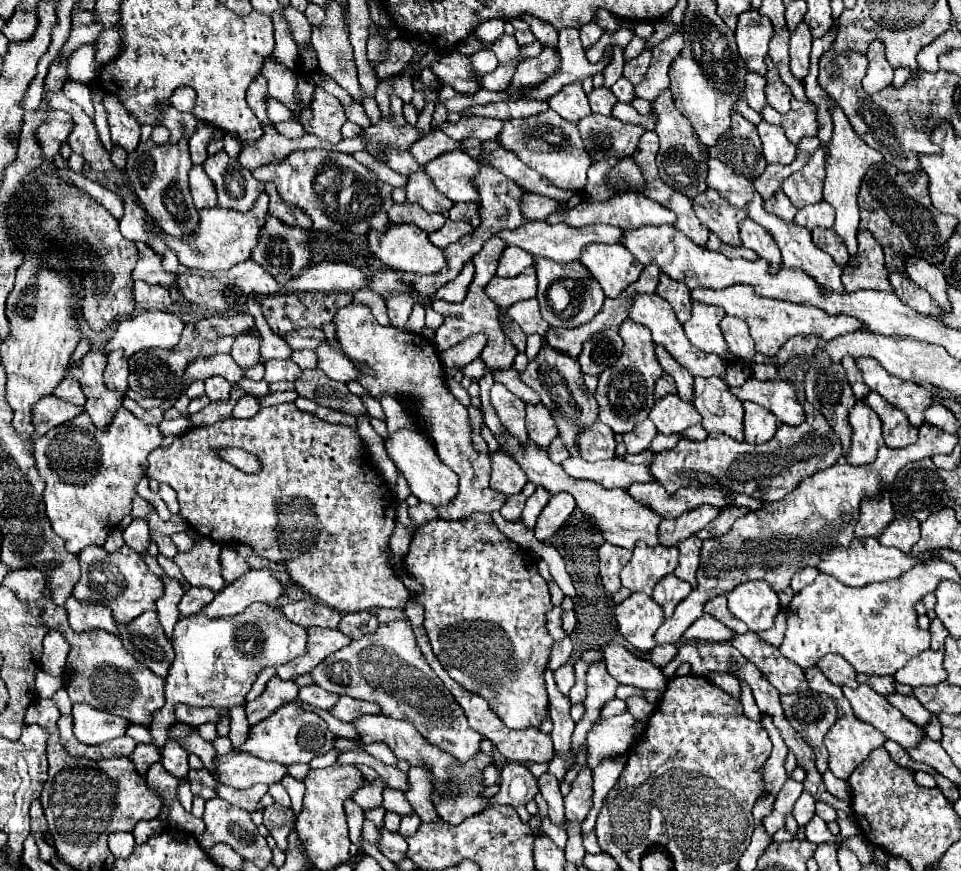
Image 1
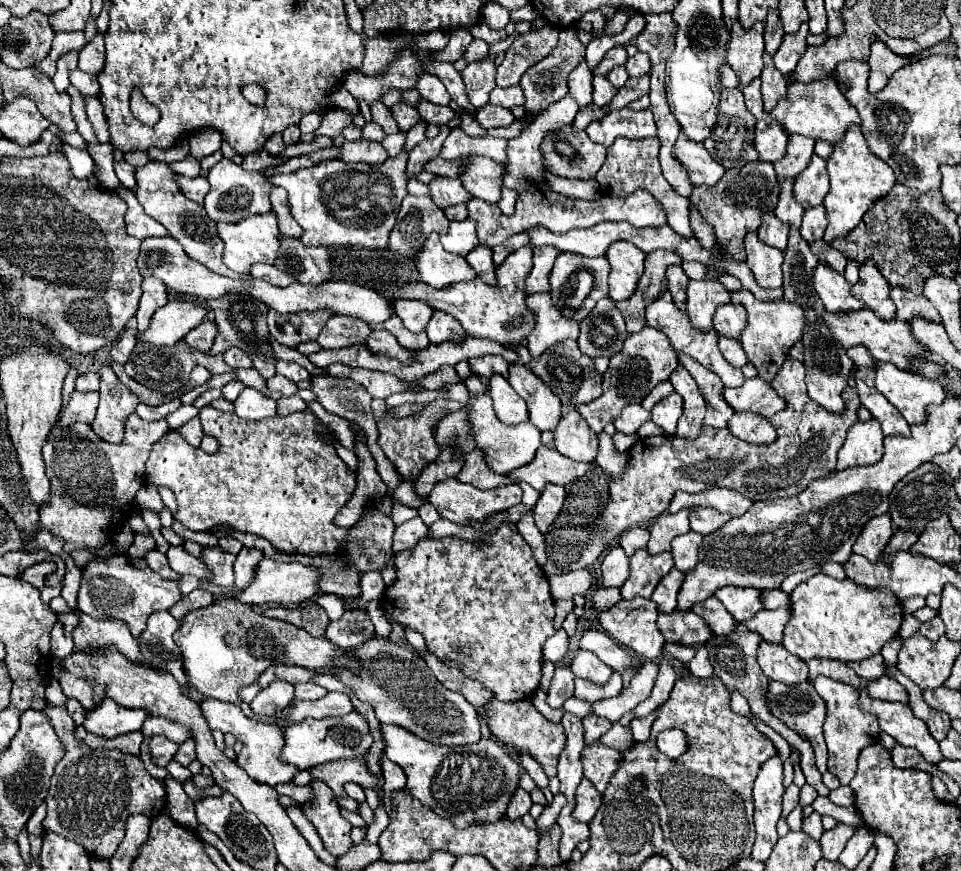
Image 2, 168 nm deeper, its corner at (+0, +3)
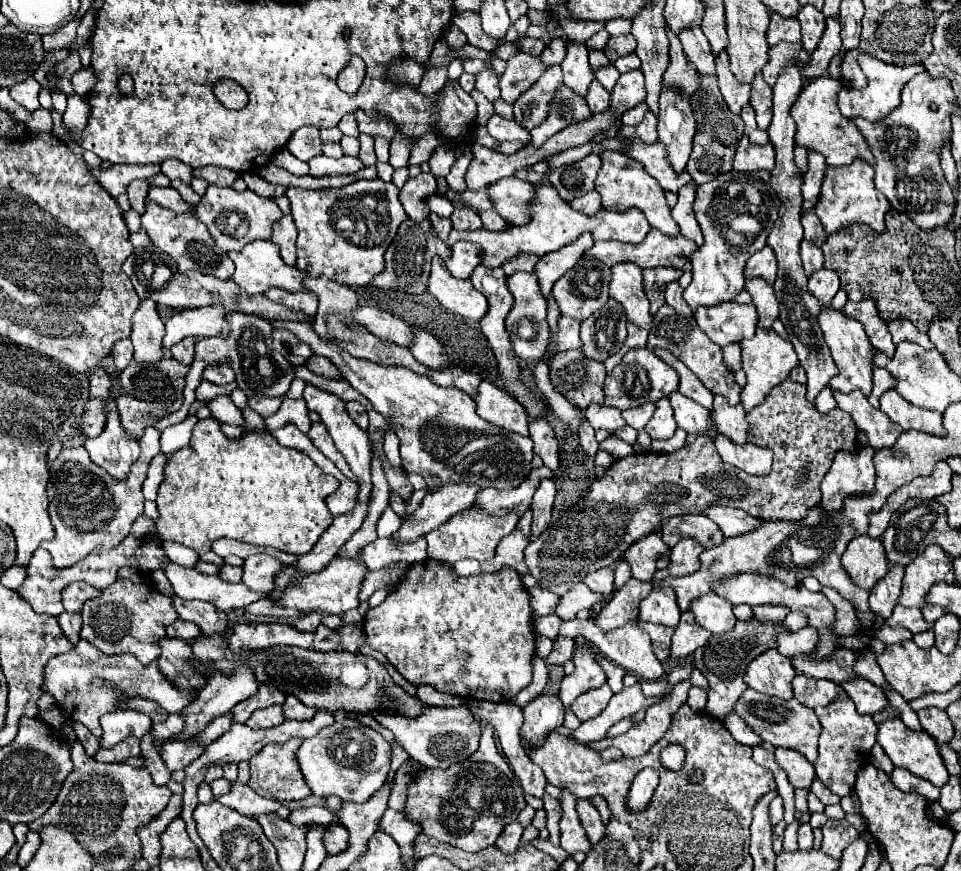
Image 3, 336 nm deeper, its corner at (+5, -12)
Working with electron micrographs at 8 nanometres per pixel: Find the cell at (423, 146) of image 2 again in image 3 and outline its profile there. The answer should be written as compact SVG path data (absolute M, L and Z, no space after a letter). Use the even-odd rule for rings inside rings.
M421 173L415 179L409 179L405 187L399 193L399 199L413 221L425 221L429 217L429 207L427 207L427 197L431 197L437 189L437 181L431 173Z

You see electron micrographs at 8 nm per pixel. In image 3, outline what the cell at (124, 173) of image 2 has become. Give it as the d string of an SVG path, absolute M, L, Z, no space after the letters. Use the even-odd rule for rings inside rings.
M133 181L129 187L127 187L127 197L129 197L129 203L135 211L139 211L141 215L145 213L145 197L147 197L147 191L149 191L149 181Z

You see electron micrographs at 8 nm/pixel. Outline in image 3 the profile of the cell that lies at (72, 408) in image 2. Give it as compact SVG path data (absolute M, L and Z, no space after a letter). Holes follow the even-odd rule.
M91 399L81 415L81 429L89 437L97 437L105 429L105 401Z

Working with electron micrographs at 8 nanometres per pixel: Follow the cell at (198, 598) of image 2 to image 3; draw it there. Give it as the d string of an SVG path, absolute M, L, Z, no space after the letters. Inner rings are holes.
M177 619L173 625L167 627L167 637L171 637L171 639L193 641L193 639L197 639L197 635L201 635L199 627L195 623L189 623L189 621L183 621L183 619Z

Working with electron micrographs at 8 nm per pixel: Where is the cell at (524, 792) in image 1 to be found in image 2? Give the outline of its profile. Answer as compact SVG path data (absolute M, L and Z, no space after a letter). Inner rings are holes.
M520 786L516 788L514 796L510 798L510 804L508 804L508 810L506 810L506 816L510 816L510 820L516 820L516 818L522 818L532 806L532 800L530 800L530 794L524 792Z

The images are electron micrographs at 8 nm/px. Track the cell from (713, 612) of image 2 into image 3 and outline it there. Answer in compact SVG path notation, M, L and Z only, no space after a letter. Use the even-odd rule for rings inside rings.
M689 611L681 613L681 621L679 621L673 641L671 641L671 657L683 659L683 657L693 655L695 649L703 647L709 641L709 637L711 637L711 633L707 629L699 627L695 623L695 617Z

